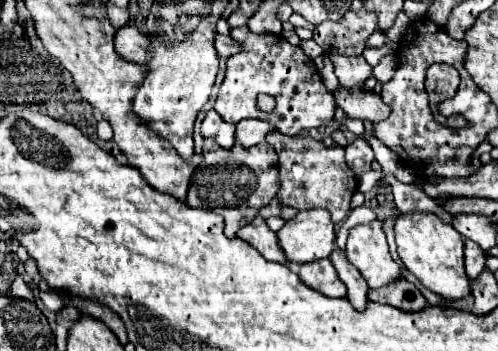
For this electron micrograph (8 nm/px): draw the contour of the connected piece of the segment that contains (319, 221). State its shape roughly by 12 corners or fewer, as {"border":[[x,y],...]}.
{"border":[[302,210],[278,232],[294,264],[330,256],[326,210]]}

